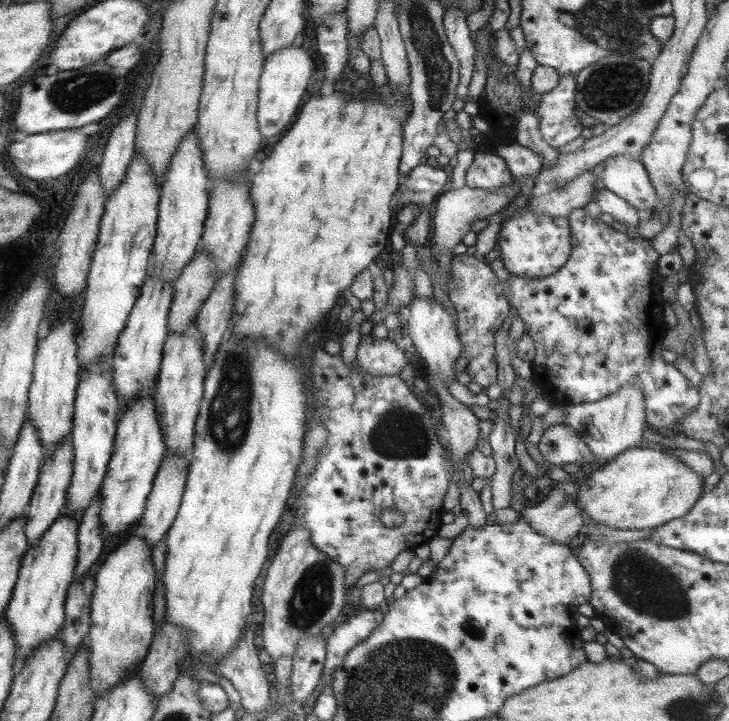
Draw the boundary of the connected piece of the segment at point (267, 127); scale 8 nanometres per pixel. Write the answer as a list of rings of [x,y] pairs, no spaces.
[[[298,44],[285,46],[281,50],[269,52],[269,56],[265,56],[259,77],[256,110],[261,137],[275,136],[279,132],[285,131],[285,128],[293,122],[293,118],[299,110],[299,104],[301,104],[301,96],[303,96],[307,81],[313,72],[312,64],[311,57]]]

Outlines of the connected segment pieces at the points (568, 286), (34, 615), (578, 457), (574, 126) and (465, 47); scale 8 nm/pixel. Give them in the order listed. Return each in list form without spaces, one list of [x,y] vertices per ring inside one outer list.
[[[575,208],[571,210],[568,216],[568,224],[571,230],[571,252],[565,264],[558,268],[557,271],[549,276],[543,276],[541,278],[520,278],[509,274],[509,278],[505,283],[507,303],[513,308],[512,313],[515,313],[524,324],[524,333],[531,338],[534,343],[535,355],[531,366],[531,382],[535,384],[541,393],[545,393],[549,396],[550,401],[553,404],[575,405],[589,402],[596,402],[602,400],[607,396],[617,393],[619,388],[627,386],[627,384],[637,384],[638,390],[642,395],[642,410],[645,414],[645,422],[653,428],[658,428],[659,432],[663,435],[669,433],[677,434],[677,426],[679,422],[687,416],[689,413],[693,413],[699,405],[700,397],[698,396],[698,390],[691,385],[687,379],[683,377],[683,374],[671,364],[663,361],[661,352],[663,352],[663,339],[667,332],[670,330],[670,326],[666,325],[661,317],[666,303],[661,299],[661,289],[659,277],[656,276],[657,272],[657,259],[660,254],[657,254],[653,247],[650,245],[650,239],[629,239],[625,233],[615,231],[611,226],[607,225],[599,218],[589,216],[585,212],[584,208]]]
[[[62,511],[39,536],[37,544],[28,548],[21,558],[17,581],[4,613],[9,628],[13,628],[18,666],[25,662],[25,658],[35,648],[39,648],[45,640],[53,638],[61,630],[66,592],[72,583],[77,563],[77,527],[78,518],[71,518]]]
[[[555,424],[545,428],[539,435],[537,450],[543,457],[543,462],[557,468],[565,464],[579,465],[582,459],[587,463],[594,461],[587,444],[583,444],[579,436],[571,432],[565,424]]]
[[[575,75],[561,76],[549,92],[539,96],[534,107],[541,139],[551,148],[569,144],[583,129],[573,112],[574,94]]]
[[[451,3],[444,8],[442,25],[449,44],[458,60],[458,85],[456,86],[456,96],[462,100],[467,100],[467,86],[469,78],[475,68],[475,48],[467,29],[467,14],[460,10],[455,3]]]

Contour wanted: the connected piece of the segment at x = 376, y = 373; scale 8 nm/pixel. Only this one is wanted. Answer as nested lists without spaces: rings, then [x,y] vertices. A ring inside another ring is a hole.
[[[361,336],[356,351],[357,366],[372,377],[398,376],[407,360],[395,340]]]

